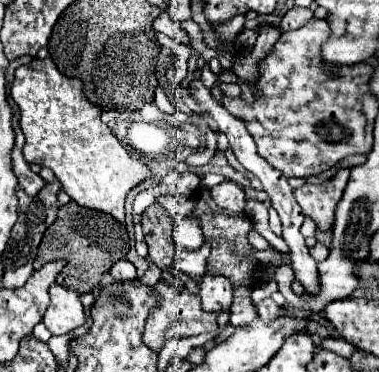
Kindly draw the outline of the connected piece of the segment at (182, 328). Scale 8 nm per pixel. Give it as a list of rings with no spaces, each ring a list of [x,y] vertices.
[[[160,281],[156,287],[162,295],[162,307],[150,313],[144,329],[144,341],[152,351],[160,351],[170,339],[194,335],[198,331],[198,311],[202,311],[182,307],[182,299],[198,299],[198,295],[188,291],[180,293],[166,281]]]

